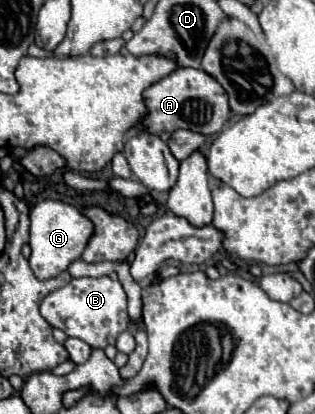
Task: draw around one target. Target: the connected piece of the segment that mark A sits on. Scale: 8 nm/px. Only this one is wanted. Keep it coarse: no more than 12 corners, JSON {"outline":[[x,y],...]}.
{"outline":[[179,67],[143,93],[149,133],[217,135],[227,91],[203,69]]}

